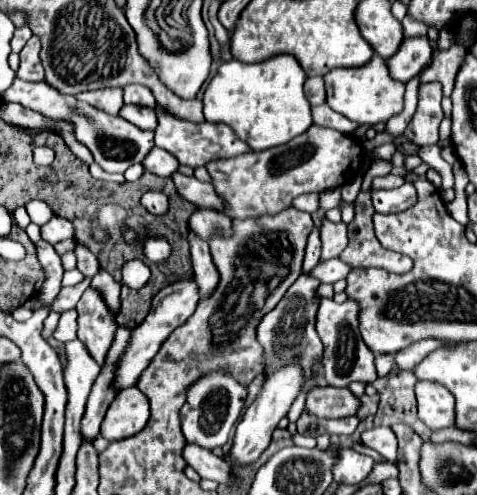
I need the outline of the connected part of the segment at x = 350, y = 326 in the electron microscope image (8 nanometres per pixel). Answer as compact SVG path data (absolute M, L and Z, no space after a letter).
M320 299L320 309L316 315L316 329L324 343L324 377L326 383L332 387L348 387L352 381L376 381L376 367L374 355L360 339L358 323L356 323L356 303L350 299L342 305L334 299Z

